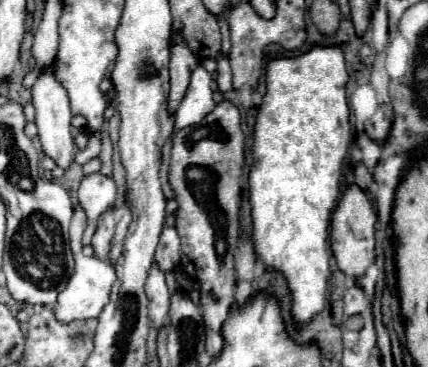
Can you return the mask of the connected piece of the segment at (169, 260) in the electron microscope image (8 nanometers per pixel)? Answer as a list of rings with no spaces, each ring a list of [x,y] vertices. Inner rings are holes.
[[[169,200],[167,202],[167,218],[165,218],[165,228],[155,252],[155,262],[163,272],[173,270],[179,264],[181,258],[181,242],[175,230],[175,212],[177,212],[177,202]]]

